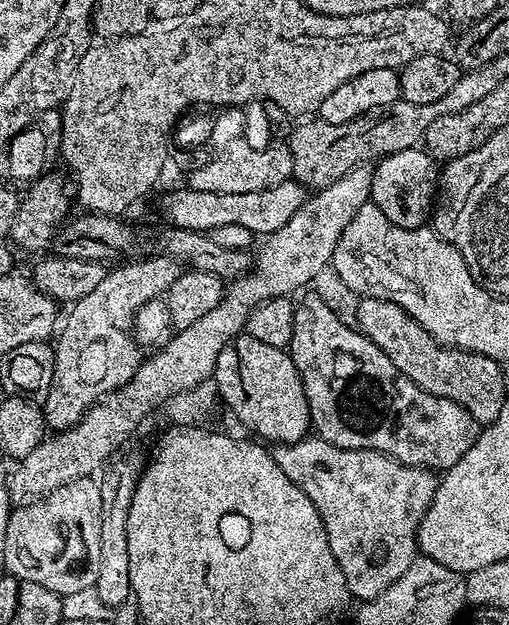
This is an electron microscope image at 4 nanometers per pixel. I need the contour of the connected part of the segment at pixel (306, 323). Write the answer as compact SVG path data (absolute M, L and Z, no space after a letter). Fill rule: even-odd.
M308 295L296 303L290 354L308 398L311 426L315 434L332 447L381 451L407 467L435 469L443 473L463 457L470 445L474 445L478 424L466 409L462 409L462 405L426 393L426 389L414 385L414 381L402 374L394 361L374 345L374 341L367 339L355 326L347 327L336 316L335 309L316 295Z

